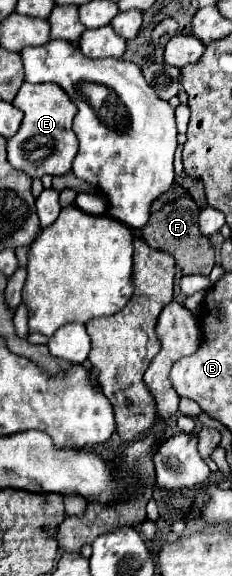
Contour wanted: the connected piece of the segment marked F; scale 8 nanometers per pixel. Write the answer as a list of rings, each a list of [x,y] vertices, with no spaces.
[[[174,200],[168,202],[160,212],[152,214],[148,224],[142,228],[142,238],[148,246],[156,250],[164,250],[174,256],[176,264],[180,266],[182,274],[200,274],[208,276],[214,268],[214,248],[210,246],[208,238],[204,238],[198,230],[198,206],[194,200]]]

